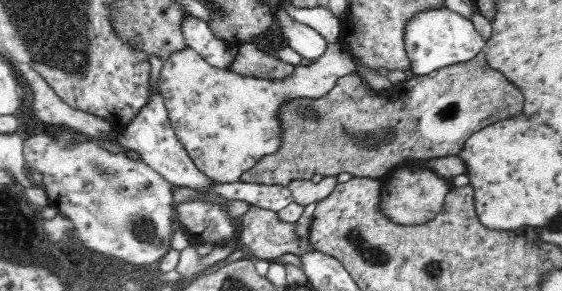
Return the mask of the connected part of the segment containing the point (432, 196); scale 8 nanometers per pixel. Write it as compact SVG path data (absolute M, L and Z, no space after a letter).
M416 162L399 167L384 184L384 195L381 198L384 213L401 225L427 223L440 213L446 196L451 192L452 186L439 180L436 175L428 171L418 171L417 167L420 165L421 162Z

